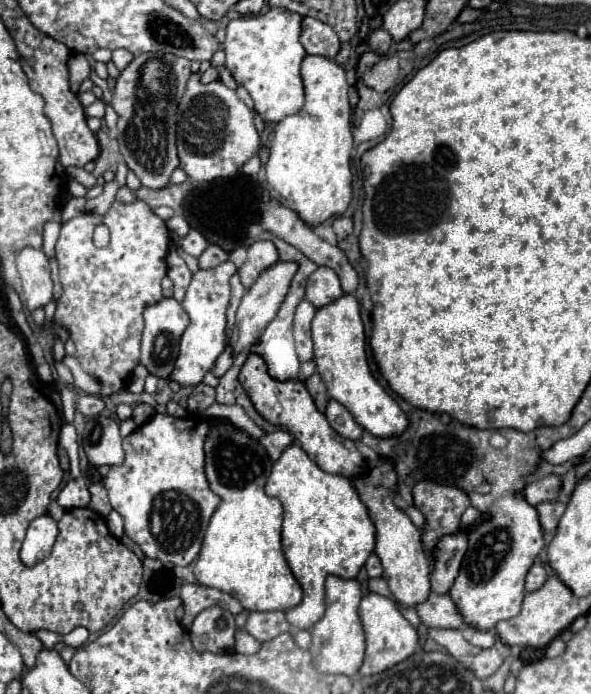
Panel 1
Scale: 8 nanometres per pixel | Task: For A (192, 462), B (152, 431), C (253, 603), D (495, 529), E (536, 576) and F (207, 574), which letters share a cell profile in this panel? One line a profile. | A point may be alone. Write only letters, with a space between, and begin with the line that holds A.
A B
C F
D
E

